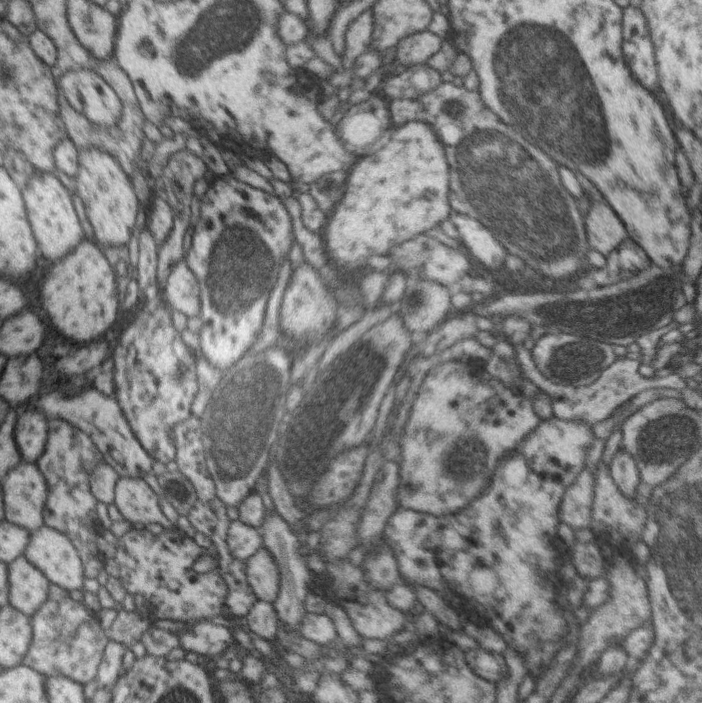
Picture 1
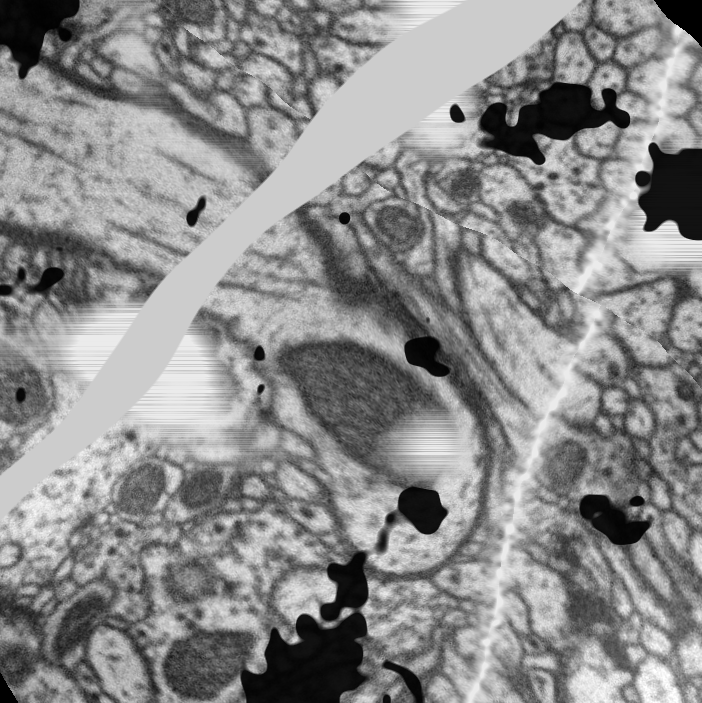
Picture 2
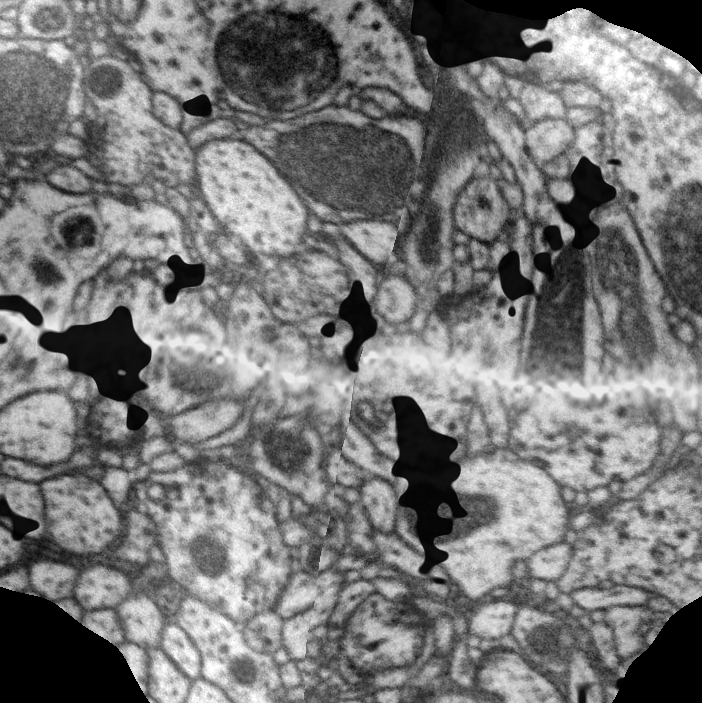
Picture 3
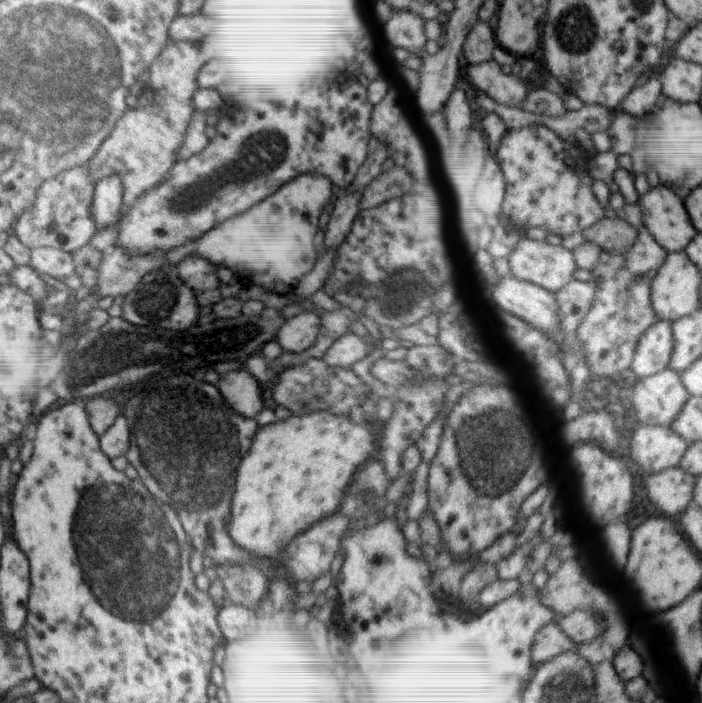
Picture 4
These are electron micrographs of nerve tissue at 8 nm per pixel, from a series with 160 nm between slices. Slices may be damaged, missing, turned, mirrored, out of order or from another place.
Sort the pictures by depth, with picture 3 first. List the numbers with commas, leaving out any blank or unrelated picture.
3, 4, 1, 2

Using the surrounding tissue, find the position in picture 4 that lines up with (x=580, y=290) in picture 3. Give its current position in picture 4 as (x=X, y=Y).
(x=181, y=185)

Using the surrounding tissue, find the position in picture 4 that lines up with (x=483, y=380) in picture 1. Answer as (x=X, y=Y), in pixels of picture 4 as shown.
(x=242, y=272)

